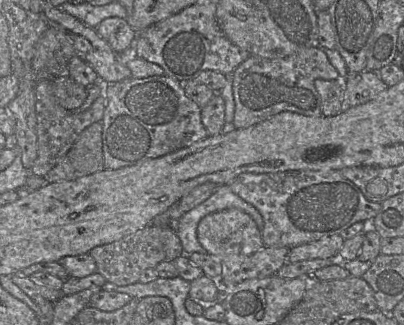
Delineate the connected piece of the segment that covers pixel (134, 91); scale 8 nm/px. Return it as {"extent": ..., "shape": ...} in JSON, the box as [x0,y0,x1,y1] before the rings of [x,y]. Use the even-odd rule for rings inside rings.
{"extent":[102,74,208,169],"shape":[[[166,74],[143,78],[128,78],[104,85],[107,104],[102,119],[102,150],[106,169],[119,169],[140,160],[153,159],[188,147],[208,135],[201,120],[201,107],[185,92],[183,84]]]}

